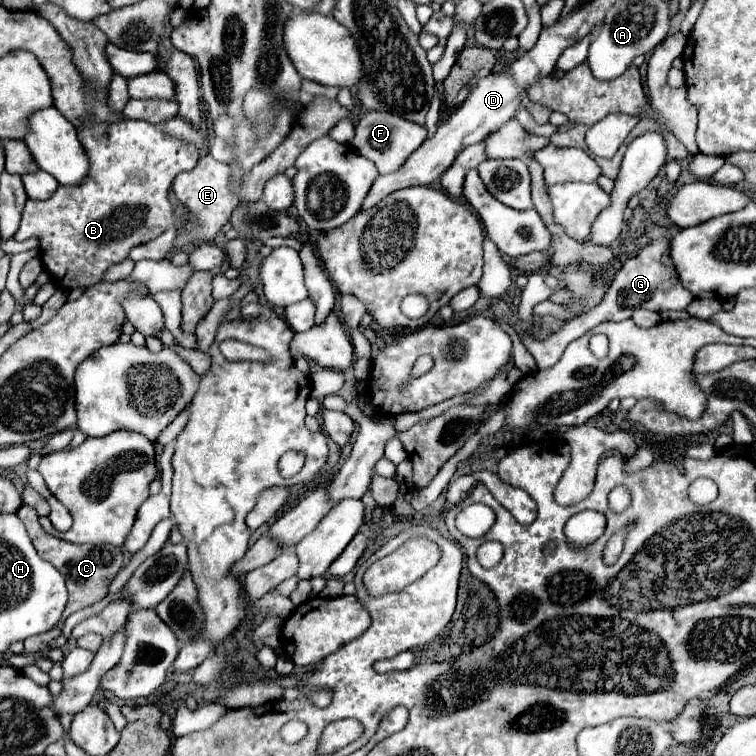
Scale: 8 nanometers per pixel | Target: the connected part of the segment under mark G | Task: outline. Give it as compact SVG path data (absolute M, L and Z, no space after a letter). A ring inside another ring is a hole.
M656 239L650 245L646 245L644 249L640 249L640 253L636 257L628 259L622 265L622 269L616 273L616 277L610 283L608 293L606 293L606 297L602 299L600 305L596 305L592 311L588 311L588 313L568 321L558 333L550 335L544 341L536 341L530 335L524 335L522 343L532 353L538 369L548 369L548 367L552 367L562 357L562 353L564 353L564 349L566 349L566 345L570 341L574 341L576 337L584 335L586 331L594 329L596 325L600 325L604 321L622 321L622 319L628 319L640 307L648 309L648 311L656 311L656 313L660 313L660 311L684 311L690 305L692 299L694 299L692 293L686 291L682 287L682 283L678 281L678 277L676 277L672 259L668 255L668 241L666 239Z

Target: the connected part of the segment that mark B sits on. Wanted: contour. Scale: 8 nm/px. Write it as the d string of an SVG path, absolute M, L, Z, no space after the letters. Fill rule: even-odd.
M126 119L120 123L84 125L78 131L78 139L90 157L88 177L78 187L60 185L58 191L46 201L28 199L22 211L20 229L14 235L16 241L26 241L30 237L40 239L40 259L46 271L52 275L56 285L62 285L68 291L86 289L98 283L104 277L104 271L128 259L134 247L150 243L170 227L180 229L184 223L176 217L168 191L178 173L190 171L198 163L198 149L194 145L166 135L160 125L148 121Z

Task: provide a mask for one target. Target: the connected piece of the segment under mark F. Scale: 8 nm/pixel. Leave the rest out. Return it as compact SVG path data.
M368 111L360 117L360 121L356 123L356 135L350 141L350 145L366 159L374 161L380 175L388 175L400 169L400 165L410 157L410 153L414 153L426 139L426 127L412 123L412 121L404 121L402 117L396 117L392 113L384 113L384 111Z

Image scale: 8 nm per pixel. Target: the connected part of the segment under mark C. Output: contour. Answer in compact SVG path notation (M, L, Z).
M22 505L18 509L18 517L22 519L22 523L26 525L28 529L28 535L38 551L38 555L46 561L50 561L66 579L66 587L68 587L68 593L70 593L70 599L68 599L68 605L62 613L62 621L52 627L52 631L46 631L44 635L36 635L32 639L26 639L24 641L24 647L26 647L26 653L38 653L38 651L44 651L48 647L48 643L60 635L60 629L62 629L62 623L64 619L74 613L74 611L80 611L84 607L90 607L92 603L104 599L108 595L108 583L110 579L116 577L116 573L124 567L124 553L120 547L116 545L110 545L110 543L104 543L104 545L76 545L76 543L68 543L68 541L62 541L62 539L56 539L52 535L48 535L40 523L38 523L38 515L32 507L28 505Z

